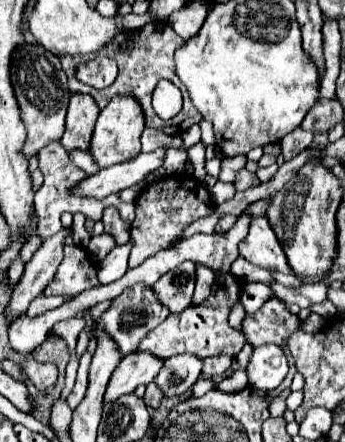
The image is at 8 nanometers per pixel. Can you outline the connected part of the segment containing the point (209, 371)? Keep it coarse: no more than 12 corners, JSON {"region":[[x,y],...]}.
{"region":[[219,355],[203,361],[203,375],[223,375],[232,358]]}

